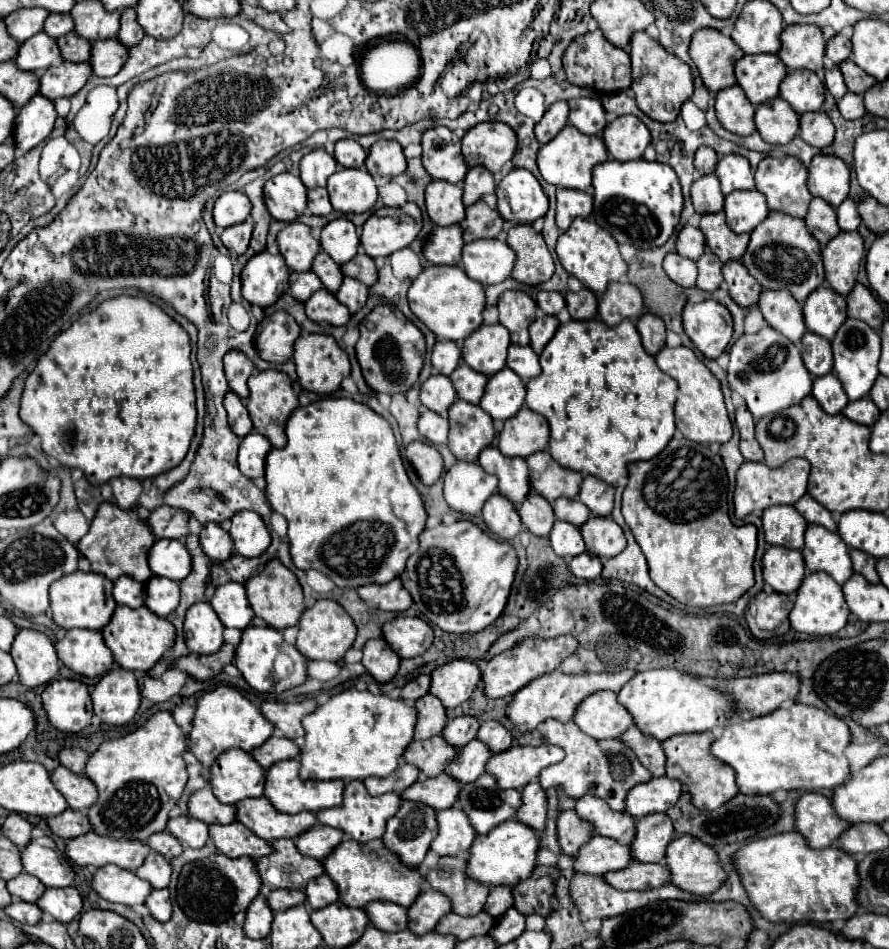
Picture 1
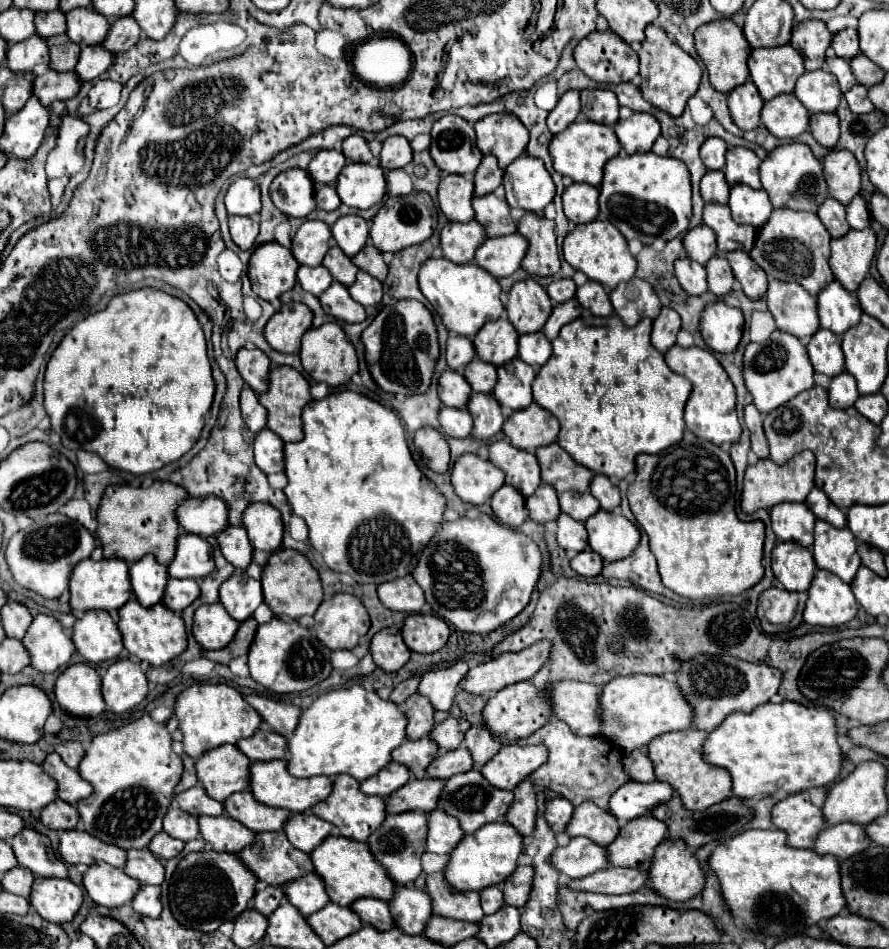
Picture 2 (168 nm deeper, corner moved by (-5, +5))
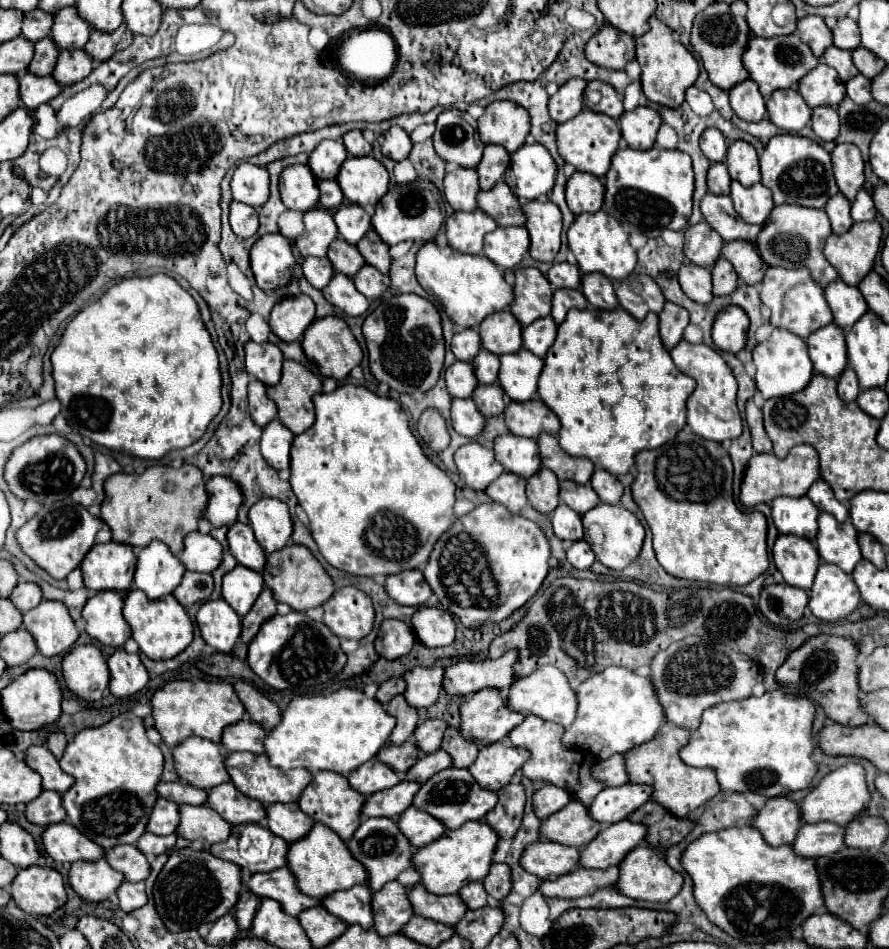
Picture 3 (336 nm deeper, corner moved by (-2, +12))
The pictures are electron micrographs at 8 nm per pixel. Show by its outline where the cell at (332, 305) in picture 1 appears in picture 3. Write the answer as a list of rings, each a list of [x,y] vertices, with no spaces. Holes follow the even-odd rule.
[[[336,273],[332,281],[322,289],[322,293],[334,307],[342,309],[346,315],[364,315],[370,307],[368,299],[354,287],[354,281],[342,273]]]

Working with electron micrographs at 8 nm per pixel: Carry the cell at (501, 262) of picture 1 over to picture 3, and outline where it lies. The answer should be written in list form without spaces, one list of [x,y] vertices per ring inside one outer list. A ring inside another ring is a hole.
[[[498,227],[484,239],[484,253],[502,269],[512,269],[530,247],[526,227]]]

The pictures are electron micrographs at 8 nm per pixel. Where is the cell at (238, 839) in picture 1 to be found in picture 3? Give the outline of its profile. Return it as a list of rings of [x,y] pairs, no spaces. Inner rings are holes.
[[[180,805],[180,823],[176,833],[188,841],[202,841],[204,845],[212,845],[212,843],[220,843],[224,839],[228,839],[232,825],[222,821],[222,817],[206,807],[206,805]]]

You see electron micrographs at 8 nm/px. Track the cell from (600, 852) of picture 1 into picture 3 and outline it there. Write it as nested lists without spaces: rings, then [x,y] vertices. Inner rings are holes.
[[[534,841],[524,849],[520,857],[520,865],[522,869],[526,869],[526,873],[532,873],[536,877],[542,877],[544,871],[544,879],[548,879],[550,875],[556,877],[566,875],[578,865],[578,859],[580,859],[580,851],[574,847],[544,841],[544,849],[542,849],[542,841]]]

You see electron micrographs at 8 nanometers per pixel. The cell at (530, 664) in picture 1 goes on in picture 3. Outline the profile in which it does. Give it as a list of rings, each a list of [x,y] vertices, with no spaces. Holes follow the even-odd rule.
[[[508,651],[498,659],[486,661],[460,661],[444,671],[442,687],[448,695],[466,697],[480,689],[498,689],[504,691],[512,685],[512,665],[518,653]]]

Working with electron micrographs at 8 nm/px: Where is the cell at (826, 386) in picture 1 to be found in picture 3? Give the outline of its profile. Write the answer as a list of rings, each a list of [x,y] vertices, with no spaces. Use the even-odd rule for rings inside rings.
[[[846,367],[844,373],[838,377],[838,395],[842,401],[854,401],[858,393],[860,393],[860,385],[858,385],[856,373],[854,369]]]

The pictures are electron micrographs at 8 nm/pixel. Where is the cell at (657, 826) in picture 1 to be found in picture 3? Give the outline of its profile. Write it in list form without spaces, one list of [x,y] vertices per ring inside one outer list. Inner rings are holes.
[[[628,819],[606,825],[580,853],[580,865],[586,869],[608,869],[620,865],[628,851],[644,841],[644,825]]]

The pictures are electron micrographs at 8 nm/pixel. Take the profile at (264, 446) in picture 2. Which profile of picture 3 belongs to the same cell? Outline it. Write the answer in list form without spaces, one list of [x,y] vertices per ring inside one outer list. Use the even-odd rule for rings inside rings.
[[[274,419],[264,427],[260,441],[262,455],[276,471],[290,467],[292,441],[294,441],[294,433],[288,427],[284,427],[278,419]]]

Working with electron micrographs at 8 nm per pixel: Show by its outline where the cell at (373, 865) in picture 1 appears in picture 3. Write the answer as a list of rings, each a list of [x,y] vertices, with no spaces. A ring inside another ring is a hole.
[[[314,823],[308,835],[304,835],[300,841],[288,845],[288,869],[296,877],[296,887],[310,895],[310,897],[326,897],[338,889],[348,889],[354,885],[364,883],[366,885],[366,869],[362,869],[360,861],[352,857],[346,843],[328,829],[328,825]]]

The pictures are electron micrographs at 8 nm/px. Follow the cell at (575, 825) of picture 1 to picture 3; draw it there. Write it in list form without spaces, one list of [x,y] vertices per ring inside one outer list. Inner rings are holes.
[[[544,785],[542,789],[538,789],[532,797],[532,807],[538,819],[546,819],[552,813],[560,811],[564,805],[570,803],[570,793],[566,789],[560,789],[556,785]]]

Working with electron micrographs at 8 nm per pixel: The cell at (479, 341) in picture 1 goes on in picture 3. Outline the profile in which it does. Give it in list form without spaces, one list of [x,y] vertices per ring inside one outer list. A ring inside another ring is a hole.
[[[498,311],[488,315],[480,325],[480,337],[484,349],[494,355],[516,353],[502,349],[522,349],[522,325],[518,325],[516,317],[510,311]]]

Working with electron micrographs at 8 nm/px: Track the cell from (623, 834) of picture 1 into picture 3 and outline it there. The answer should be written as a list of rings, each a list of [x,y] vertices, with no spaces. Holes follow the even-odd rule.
[[[570,801],[564,809],[544,819],[540,825],[540,839],[556,841],[568,847],[588,845],[600,831],[600,825],[592,821],[588,809],[578,801]]]

